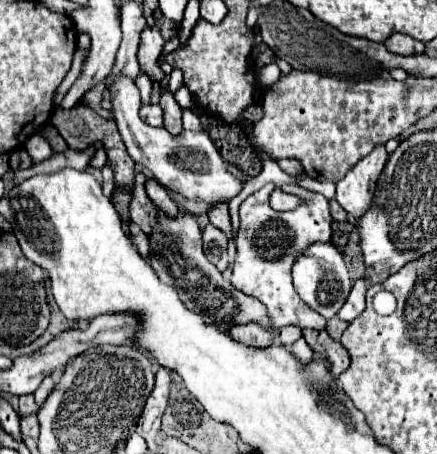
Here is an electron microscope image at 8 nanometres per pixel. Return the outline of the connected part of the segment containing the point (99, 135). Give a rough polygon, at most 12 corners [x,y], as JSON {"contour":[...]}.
{"contour":[[89,104],[53,110],[51,124],[69,148],[103,142],[109,160],[127,162],[113,118]]}

